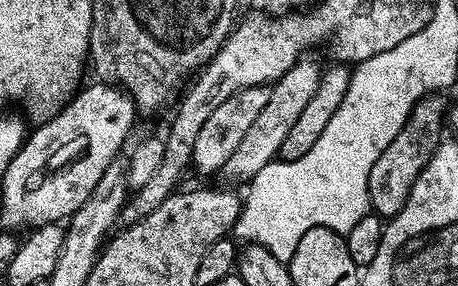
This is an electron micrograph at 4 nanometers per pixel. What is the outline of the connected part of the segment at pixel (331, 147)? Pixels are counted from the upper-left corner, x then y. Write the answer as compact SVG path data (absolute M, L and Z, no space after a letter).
M402 43L402 49L398 49L398 53L394 53L394 57L398 57L398 81L390 81L390 85L394 85L394 89L390 89L390 85L386 85L386 73L390 73L390 52L384 51L384 55L376 55L372 59L353 66L348 83L348 95L344 95L344 103L340 103L340 107L336 107L336 115L332 115L328 127L324 127L324 135L320 135L320 139L316 139L316 143L312 143L312 151L308 151L308 155L300 155L300 159L295 161L272 160L264 167L260 167L260 171L256 171L256 175L248 182L250 190L244 193L242 214L238 216L238 222L234 224L232 230L235 238L243 237L243 242L264 247L268 251L272 251L272 255L276 255L276 259L289 263L296 251L296 243L300 243L300 235L304 235L304 231L312 231L312 227L328 227L332 231L344 235L352 227L356 227L356 223L360 223L360 219L364 219L366 213L371 212L368 175L372 175L372 166L376 163L376 159L380 159L384 147L388 147L388 143L392 143L392 139L396 139L400 127L404 127L404 123L408 119L408 114L406 114L406 45Z

